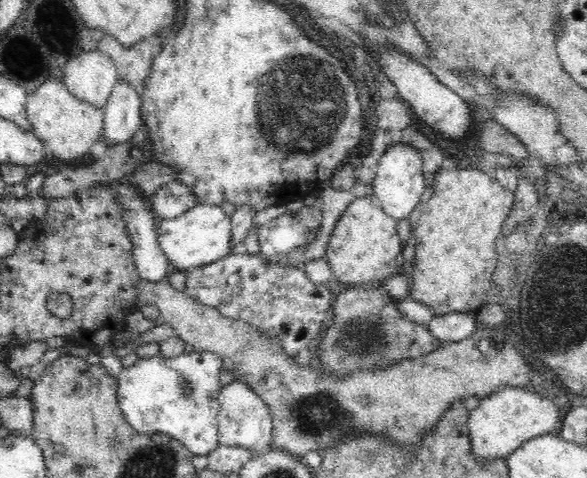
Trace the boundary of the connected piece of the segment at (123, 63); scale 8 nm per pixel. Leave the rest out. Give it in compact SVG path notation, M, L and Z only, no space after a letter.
M107 34L99 41L101 55L113 61L118 80L128 81L133 87L141 86L151 74L152 64L162 48L162 39L150 36L133 47L123 47L115 37Z

